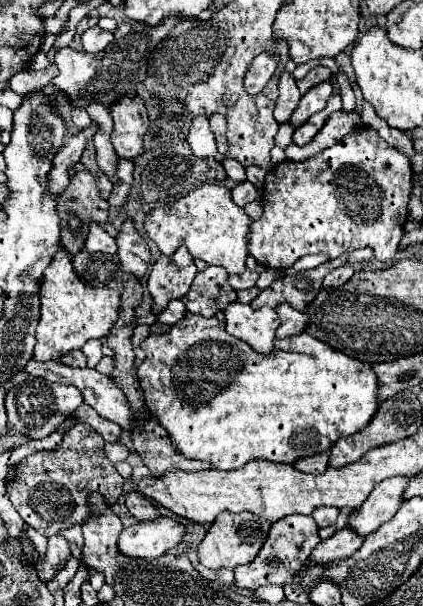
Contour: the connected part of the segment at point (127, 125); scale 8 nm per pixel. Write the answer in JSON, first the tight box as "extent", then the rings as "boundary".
{"extent":[111,99,149,159],"boundary":[[[125,99],[123,103],[111,107],[111,115],[115,123],[111,135],[115,153],[121,159],[137,159],[145,151],[143,137],[149,129],[149,117],[143,99]]]}

